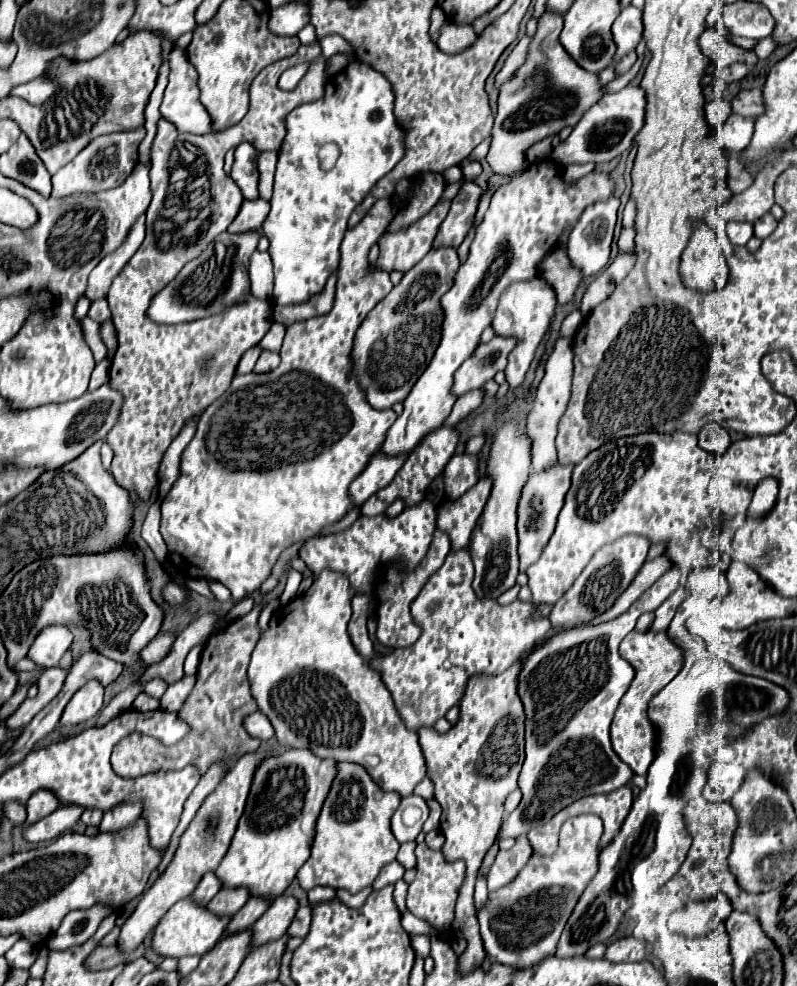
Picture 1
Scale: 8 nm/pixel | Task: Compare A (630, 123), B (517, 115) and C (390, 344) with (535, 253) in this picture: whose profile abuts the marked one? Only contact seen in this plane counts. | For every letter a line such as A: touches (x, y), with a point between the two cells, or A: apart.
A: touches (557, 164)
B: touches (518, 173)
C: touches (440, 332)

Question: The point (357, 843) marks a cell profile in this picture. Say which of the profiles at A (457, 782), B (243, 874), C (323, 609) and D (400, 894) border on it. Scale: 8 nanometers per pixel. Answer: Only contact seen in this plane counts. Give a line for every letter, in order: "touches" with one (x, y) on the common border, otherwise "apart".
A: apart
B: touches (316, 821)
C: touches (371, 777)
D: apart

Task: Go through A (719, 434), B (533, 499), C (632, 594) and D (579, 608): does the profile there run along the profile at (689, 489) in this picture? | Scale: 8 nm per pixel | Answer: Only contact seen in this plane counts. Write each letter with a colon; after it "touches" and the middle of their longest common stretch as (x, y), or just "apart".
A: touches (703, 449)
B: touches (555, 522)
C: touches (669, 560)
D: touches (599, 550)

